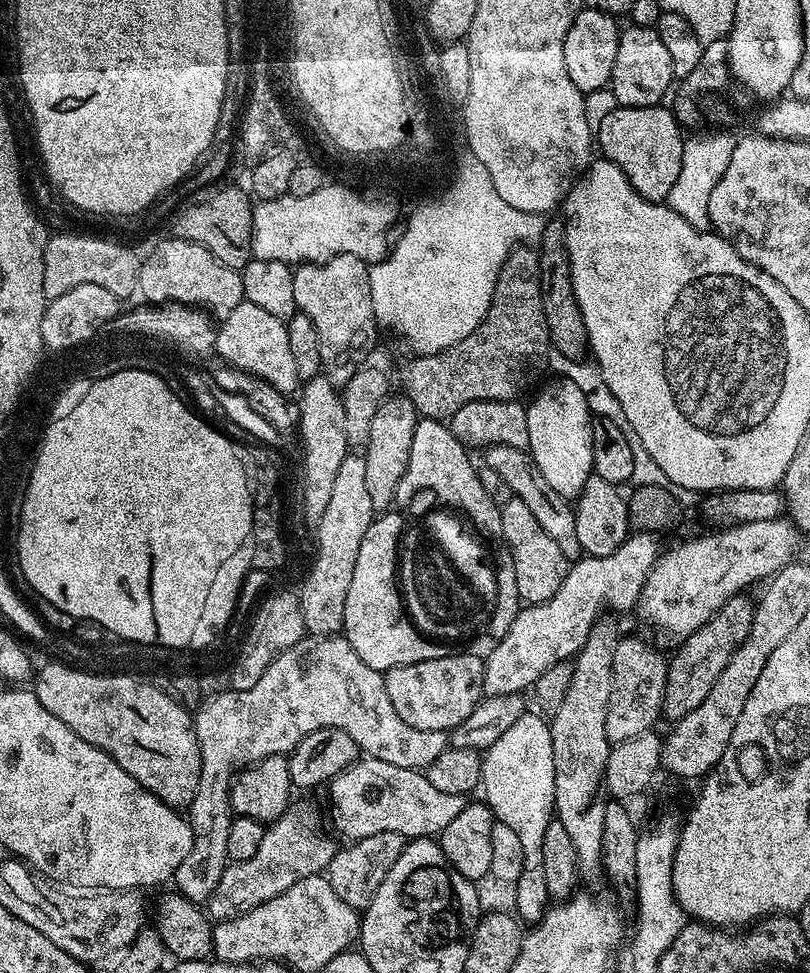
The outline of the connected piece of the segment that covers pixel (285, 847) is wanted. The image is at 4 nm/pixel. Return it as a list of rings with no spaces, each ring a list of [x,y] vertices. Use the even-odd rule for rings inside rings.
[[[289,807],[265,827],[258,851],[251,858],[237,860],[225,867],[218,886],[206,901],[207,915],[216,922],[229,920],[262,902],[270,902],[270,898],[290,890],[290,886],[302,882],[302,878],[321,875],[338,847],[337,841],[328,836],[320,833],[320,816],[314,809]]]

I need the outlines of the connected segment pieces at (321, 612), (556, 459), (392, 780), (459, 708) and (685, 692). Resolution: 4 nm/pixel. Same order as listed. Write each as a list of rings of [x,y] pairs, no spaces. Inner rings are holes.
[[[350,454],[338,466],[338,474],[332,483],[330,498],[326,502],[326,510],[318,516],[315,525],[316,557],[312,560],[312,569],[304,580],[304,585],[298,588],[302,618],[305,629],[314,636],[331,636],[339,633],[344,626],[344,611],[346,610],[346,594],[350,591],[350,577],[354,575],[354,562],[358,558],[358,546],[362,546],[362,538],[374,519],[372,495],[368,489],[368,462],[363,455]]]
[[[557,378],[552,380],[532,401],[527,401],[528,446],[532,461],[542,470],[542,478],[566,498],[575,498],[594,475],[592,425],[594,415],[588,408],[586,396],[574,382]]]
[[[361,758],[350,765],[346,771],[331,780],[326,791],[328,791],[328,812],[332,815],[333,830],[331,831],[337,837],[345,836],[343,839],[348,842],[370,838],[370,834],[386,834],[387,832],[402,834],[405,838],[418,836],[436,838],[439,837],[443,828],[450,826],[450,821],[464,809],[466,803],[463,796],[445,794],[443,790],[430,786],[428,777],[423,771],[406,766],[394,766],[390,762],[371,758]]]
[[[456,652],[453,656],[441,654],[438,658],[430,658],[426,662],[414,662],[410,666],[398,666],[383,673],[386,694],[390,694],[390,702],[394,702],[394,710],[402,722],[410,722],[418,730],[434,730],[451,733],[480,704],[484,696],[484,660],[472,652]]]
[[[748,594],[731,596],[722,606],[722,610],[718,610],[714,618],[706,622],[706,626],[694,630],[694,634],[687,636],[679,645],[680,649],[677,650],[676,657],[673,655],[668,665],[668,681],[662,709],[665,721],[667,719],[669,722],[680,720],[686,714],[690,714],[690,710],[698,710],[698,706],[706,702],[722,670],[726,670],[730,658],[734,658],[738,646],[746,642],[754,626],[756,607],[754,600],[752,602]]]

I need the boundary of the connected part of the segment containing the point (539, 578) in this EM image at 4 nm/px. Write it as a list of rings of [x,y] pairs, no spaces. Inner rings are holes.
[[[511,499],[500,509],[502,518],[503,543],[507,551],[512,553],[512,565],[518,578],[518,594],[521,601],[528,604],[541,604],[550,598],[562,586],[570,567],[570,561],[564,557],[558,542],[546,534],[546,530],[538,524],[538,518],[530,512],[530,506],[518,499]]]

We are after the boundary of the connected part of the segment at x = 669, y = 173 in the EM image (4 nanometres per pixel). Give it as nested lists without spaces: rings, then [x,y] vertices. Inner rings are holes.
[[[619,106],[613,107],[613,112],[608,112],[604,117],[601,118],[600,124],[598,120],[598,148],[600,148],[607,159],[613,160],[616,165],[622,169],[628,175],[628,181],[634,186],[634,190],[642,198],[653,202],[664,202],[667,201],[670,190],[674,190],[674,182],[678,182],[678,174],[682,170],[682,154],[684,153],[684,142],[686,139],[685,133],[682,131],[682,125],[679,120],[676,119],[676,113],[671,107],[664,108],[665,106],[653,106],[651,108],[621,108]]]

